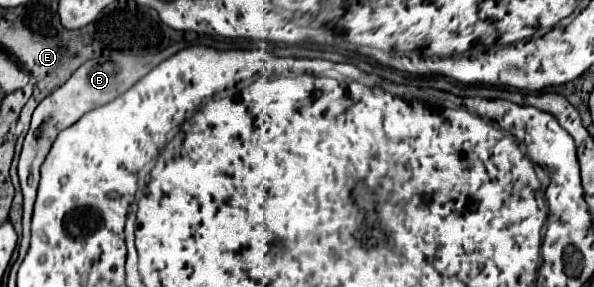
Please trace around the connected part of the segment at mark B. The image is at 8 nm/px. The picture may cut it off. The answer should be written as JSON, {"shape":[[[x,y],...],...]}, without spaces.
{"shape":[[[161,51],[155,55],[143,55],[143,57],[133,57],[133,55],[113,55],[107,59],[89,59],[85,61],[61,87],[57,87],[51,95],[47,95],[35,109],[29,133],[23,141],[23,149],[19,155],[19,165],[17,165],[17,175],[23,191],[23,237],[29,231],[29,221],[33,213],[33,203],[35,203],[35,193],[39,185],[39,167],[43,165],[53,141],[57,139],[61,129],[71,127],[75,121],[79,121],[87,111],[101,107],[121,93],[125,93],[131,85],[135,85],[143,75],[147,75],[155,65],[159,65],[163,59],[169,57],[169,51]]]}

